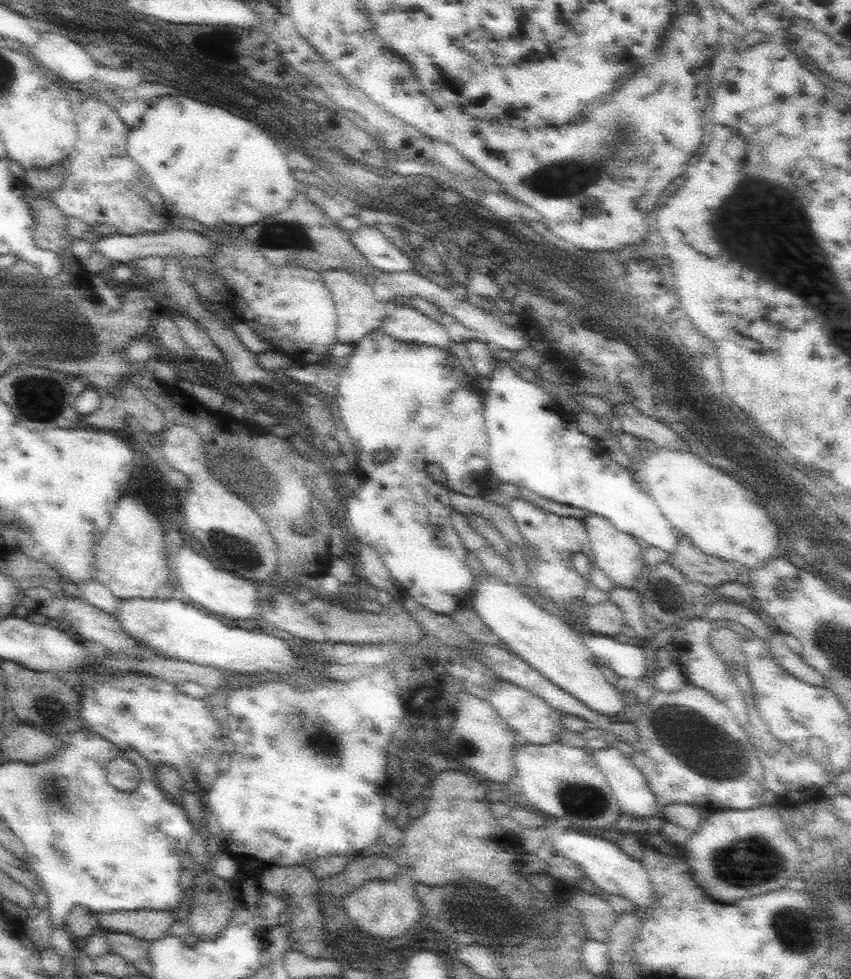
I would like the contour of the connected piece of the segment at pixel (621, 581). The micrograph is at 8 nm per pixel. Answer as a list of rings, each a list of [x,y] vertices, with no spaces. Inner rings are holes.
[[[585,516],[583,518],[583,524],[585,524],[585,530],[587,530],[587,536],[589,536],[589,544],[591,544],[591,550],[593,550],[593,558],[595,558],[595,564],[597,568],[611,580],[615,582],[615,586],[621,586],[621,588],[633,588],[633,584],[637,582],[637,578],[641,576],[641,570],[643,570],[643,550],[637,542],[635,536],[629,536],[625,532],[619,532],[609,520],[601,518],[601,516]]]

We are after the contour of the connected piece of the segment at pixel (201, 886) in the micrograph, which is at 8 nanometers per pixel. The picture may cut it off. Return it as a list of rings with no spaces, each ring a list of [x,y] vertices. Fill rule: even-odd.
[[[197,872],[193,878],[189,918],[185,920],[197,940],[215,940],[227,928],[235,902],[239,902],[237,892],[231,892],[233,888],[227,880],[217,878],[215,872]]]

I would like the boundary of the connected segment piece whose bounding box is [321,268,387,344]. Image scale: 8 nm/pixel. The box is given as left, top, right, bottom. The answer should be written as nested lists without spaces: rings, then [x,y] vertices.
[[[335,268],[335,270],[325,270],[321,272],[325,286],[329,288],[333,302],[335,302],[335,310],[337,310],[337,334],[335,340],[339,344],[353,344],[363,340],[363,336],[369,336],[371,332],[375,332],[383,320],[387,318],[387,314],[383,312],[383,304],[381,300],[375,298],[375,292],[369,284],[365,284],[363,280],[357,280],[357,276],[353,276],[349,270],[345,268]]]

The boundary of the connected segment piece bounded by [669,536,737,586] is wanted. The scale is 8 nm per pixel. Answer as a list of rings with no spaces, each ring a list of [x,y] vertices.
[[[687,536],[679,538],[677,548],[669,552],[669,564],[675,568],[691,586],[719,586],[735,580],[737,566],[735,562],[723,562],[717,556],[703,554],[693,546]]]

